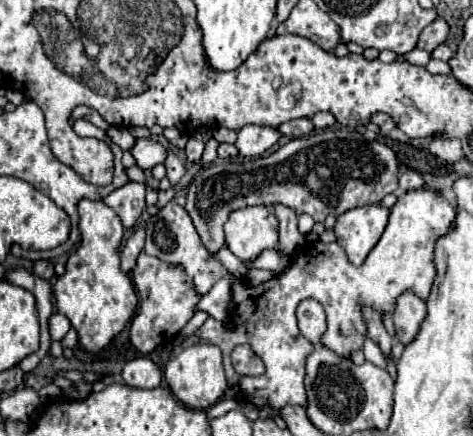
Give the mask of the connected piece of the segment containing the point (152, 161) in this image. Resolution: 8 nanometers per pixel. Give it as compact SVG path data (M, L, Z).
M138 138L134 142L134 146L130 148L130 154L134 156L136 164L142 170L150 170L156 164L162 164L164 162L166 148L162 144L158 144L156 140L152 140L152 138Z

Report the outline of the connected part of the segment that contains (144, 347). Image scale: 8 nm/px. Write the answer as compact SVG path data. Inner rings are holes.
M140 252L136 260L136 268L132 270L132 282L138 290L140 300L138 310L132 318L130 340L142 354L148 354L158 346L170 344L176 338L176 334L188 324L188 320L196 312L200 296L194 288L194 282L180 264L166 264L156 256L148 256L146 252Z

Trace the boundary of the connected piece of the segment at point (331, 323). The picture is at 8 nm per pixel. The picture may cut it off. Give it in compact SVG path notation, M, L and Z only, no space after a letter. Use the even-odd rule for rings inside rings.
M436 188L424 190L408 190L398 202L390 208L388 226L380 238L380 242L372 248L364 264L354 266L346 252L334 242L314 242L306 244L302 252L296 252L292 258L292 266L288 266L282 274L274 276L268 282L258 286L246 286L244 280L236 280L232 286L232 302L234 310L230 316L232 330L228 330L222 322L208 318L202 328L196 332L202 340L216 344L224 354L226 378L230 384L238 384L244 396L258 408L270 404L276 410L286 404L306 404L304 392L304 364L306 356L312 352L312 342L306 340L296 324L296 306L306 298L316 298L324 310L328 320L328 330L322 334L322 344L340 356L350 356L352 350L362 348L362 340L366 338L366 326L362 322L358 304L368 304L378 312L392 312L394 300L410 288L418 296L426 300L432 280L436 276L432 252L434 242L450 224L454 222L454 206ZM248 344L254 354L264 362L266 374L262 376L240 376L230 360L230 354L236 346Z

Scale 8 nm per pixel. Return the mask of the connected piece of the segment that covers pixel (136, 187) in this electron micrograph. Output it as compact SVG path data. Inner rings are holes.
M128 180L124 186L112 190L104 198L104 202L120 216L120 220L126 228L132 228L146 206L144 196L146 196L146 184Z

